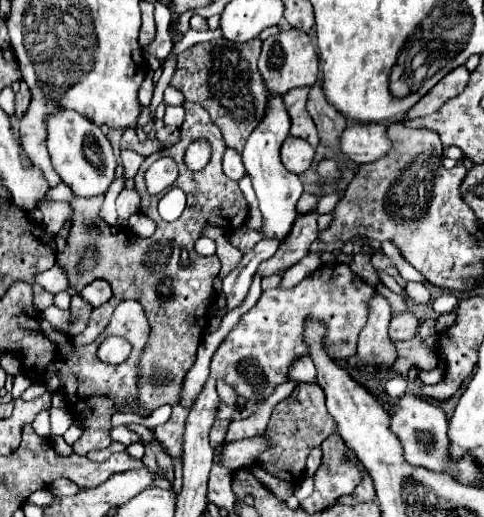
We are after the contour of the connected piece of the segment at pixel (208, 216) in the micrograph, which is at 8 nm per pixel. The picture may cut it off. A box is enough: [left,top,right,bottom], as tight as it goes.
[55,101,249,413]

